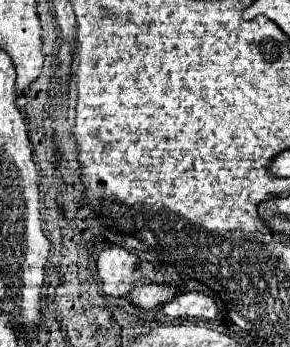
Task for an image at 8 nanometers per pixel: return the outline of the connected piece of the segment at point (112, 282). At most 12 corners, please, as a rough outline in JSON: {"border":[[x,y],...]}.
{"border":[[123,247],[97,259],[103,291],[125,297],[143,283],[163,283],[151,263]]}

